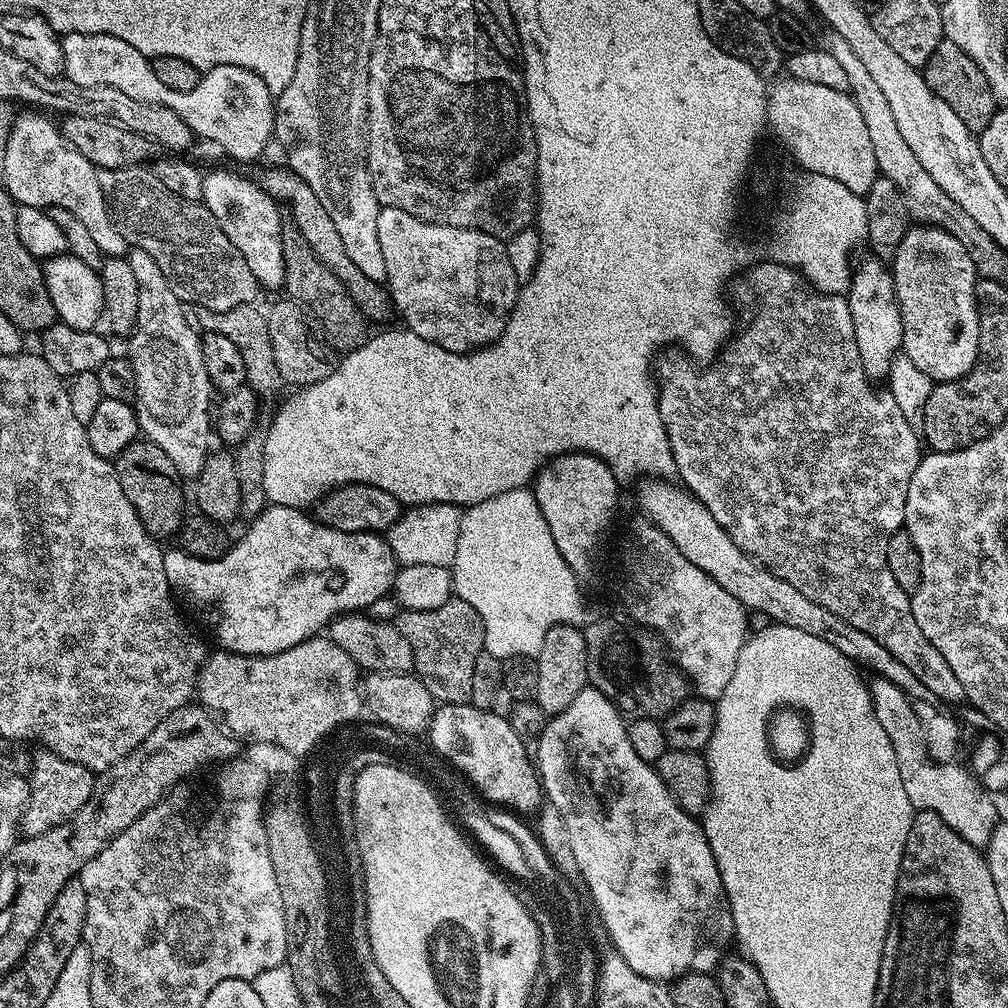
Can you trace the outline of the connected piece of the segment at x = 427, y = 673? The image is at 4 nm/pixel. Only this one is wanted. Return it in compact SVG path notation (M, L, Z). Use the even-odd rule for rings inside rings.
M457 598L442 602L438 610L401 610L394 621L410 642L414 654L414 672L440 704L467 704L478 654L485 652L482 618L469 602Z

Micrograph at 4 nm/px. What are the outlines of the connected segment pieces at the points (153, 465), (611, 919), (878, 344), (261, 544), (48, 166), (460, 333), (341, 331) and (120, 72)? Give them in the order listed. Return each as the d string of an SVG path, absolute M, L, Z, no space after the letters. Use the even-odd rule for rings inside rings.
M137 438L133 444L126 446L122 454L115 457L114 467L118 474L118 482L130 498L138 518L144 524L144 529L153 538L160 536L175 537L181 524L186 519L184 512L184 488L182 477L174 470L174 462L166 458L166 454L154 442L146 438Z
M589 686L582 689L578 698L574 698L574 702L566 706L566 710L562 710L545 723L538 742L538 750L534 753L534 763L540 773L540 782L544 785L547 803L553 804L566 822L566 834L570 836L570 850L574 850L574 862L579 862L580 868L584 868L584 876L588 876L583 887L592 884L590 894L592 904L600 900L595 911L604 922L604 928L612 939L611 945L615 951L626 958L632 970L657 982L675 982L678 977L685 976L687 972L715 973L725 955L723 954L724 947L731 941L733 943L734 929L732 912L728 908L728 898L724 894L722 878L718 874L718 866L714 862L710 842L706 838L701 821L686 810L682 810L679 800L662 782L655 767L647 764L642 758L638 758L638 754L634 754L634 746L630 746L626 720L622 713L597 688Z
M869 258L870 260L859 261L858 267L852 273L852 284L848 287L846 299L850 306L850 318L854 322L854 338L858 342L858 354L862 358L862 366L870 378L887 377L892 368L894 358L901 355L904 342L902 330L902 314L896 301L896 287L889 265L883 259Z
M269 504L261 516L249 523L252 525L244 537L217 560L191 556L179 546L173 547L173 552L164 552L164 569L173 593L192 607L193 614L212 631L223 651L243 656L276 656L282 650L290 650L290 646L321 635L336 617L367 610L370 602L393 591L398 563L383 535L334 530L304 512L307 511Z
M17 115L15 117L12 132L8 135L6 142L6 162L2 166L2 172L4 172L3 188L20 206L34 206L45 210L53 208L70 210L70 214L74 214L74 218L78 218L78 222L82 222L82 226L86 226L86 231L92 235L94 242L98 242L100 251L105 257L124 256L129 251L130 245L127 240L122 238L116 225L112 223L112 215L108 212L108 203L104 200L98 182L97 168L89 160L82 158L82 154L78 154L78 150L74 150L74 146L65 139L57 125L55 128L47 120L47 118L49 119L47 115L32 115L36 116Z
M381 207L378 214L378 246L382 246L382 258L386 261L386 287L392 298L392 307L401 316L408 331L418 334L418 338L426 338L426 342L434 342L442 346L447 352L474 352L478 348L485 348L494 343L502 334L506 326L508 316L516 305L516 294L518 291L518 279L515 276L514 267L507 257L507 246L499 236L491 236L477 228L459 228L458 226L446 226L435 224L429 220L418 218L414 214L406 214L406 210L397 208Z
M285 222L282 226L282 262L283 291L297 304L304 305L331 348L337 353L347 354L368 339L370 324L360 313L360 307L354 302L354 298L350 298L344 283L321 262L314 250L310 250L310 242L302 238L300 231L291 222Z
M70 34L61 39L60 45L64 55L63 75L70 82L78 82L78 86L114 86L114 90L122 90L122 94L127 94L129 98L138 98L138 102L166 106L183 120L191 122L192 131L199 139L201 136L202 139L217 144L226 155L233 156L236 160L256 160L263 154L264 147L270 142L273 143L276 126L274 93L266 86L266 82L262 82L262 78L258 78L258 74L250 70L242 70L238 66L209 68L201 75L194 90L179 92L170 90L170 86L162 86L162 81L154 75L149 57L134 50L130 42L122 42L122 38L114 38L108 34ZM204 115L208 115L212 124L196 120Z

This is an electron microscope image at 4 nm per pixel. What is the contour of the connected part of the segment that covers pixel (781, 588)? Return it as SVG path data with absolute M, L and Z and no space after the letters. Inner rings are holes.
M643 477L635 485L636 500L646 512L645 517L667 534L692 565L698 566L708 576L714 578L747 609L758 610L768 616L766 618L773 623L794 626L805 634L814 634L830 642L830 646L838 646L842 654L846 654L861 665L869 664L877 672L877 677L890 681L895 688L900 688L912 698L925 695L922 682L890 650L886 650L881 642L864 633L858 626L850 626L850 622L838 618L838 614L830 614L826 606L818 606L814 598L806 598L802 590L797 590L790 582L778 578L764 565L753 560L730 538L726 529L718 525L718 520L706 505L686 488L672 483L674 482L664 478Z

